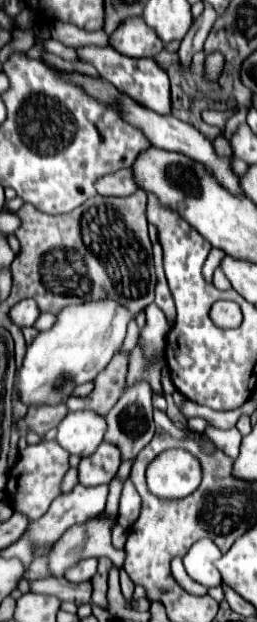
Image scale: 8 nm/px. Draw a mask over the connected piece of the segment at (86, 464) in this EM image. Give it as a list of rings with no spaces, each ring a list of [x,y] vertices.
[[[103,441],[91,457],[81,459],[81,463],[79,463],[79,483],[87,485],[87,487],[109,483],[115,477],[119,465],[121,465],[119,447],[115,447],[109,441]]]

